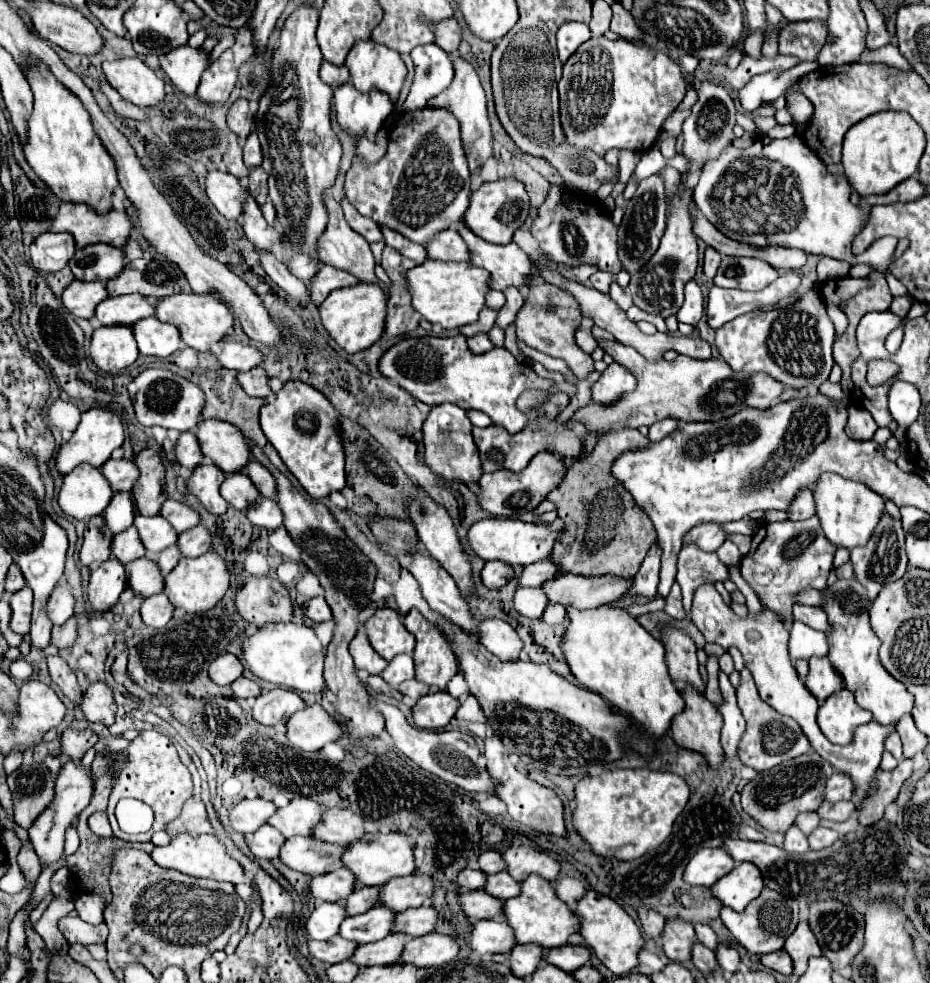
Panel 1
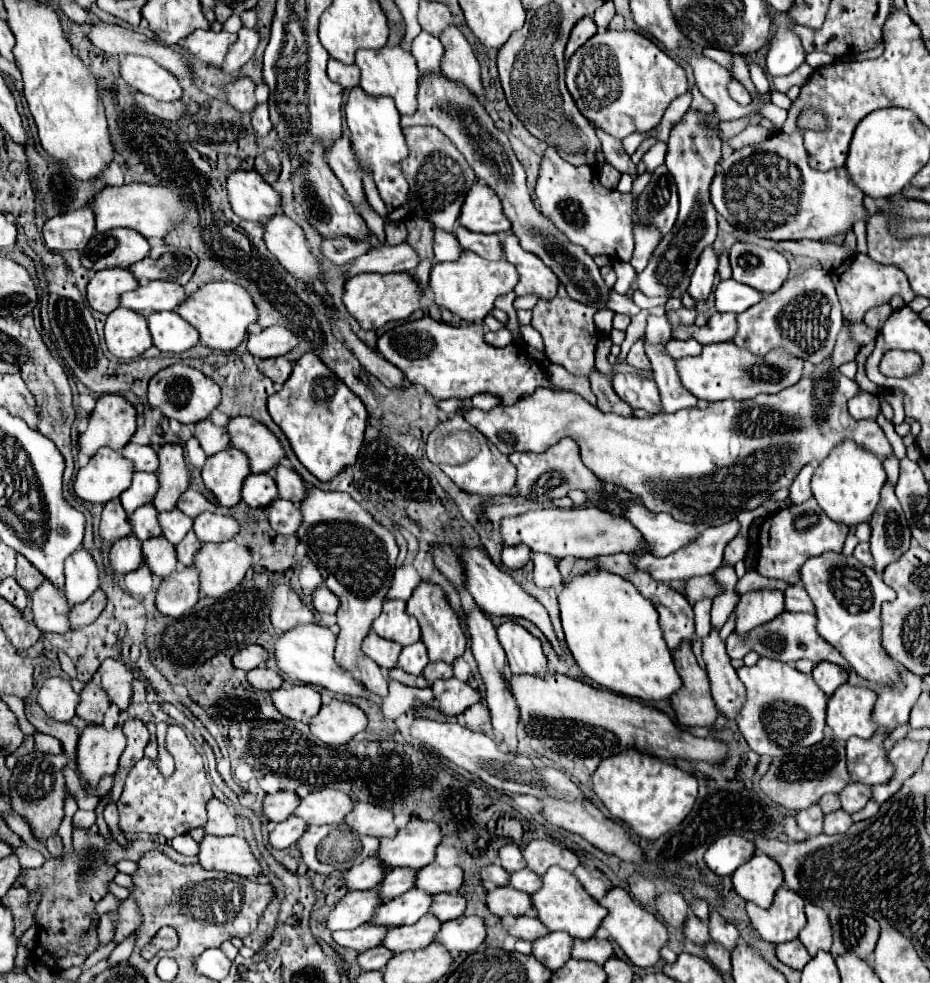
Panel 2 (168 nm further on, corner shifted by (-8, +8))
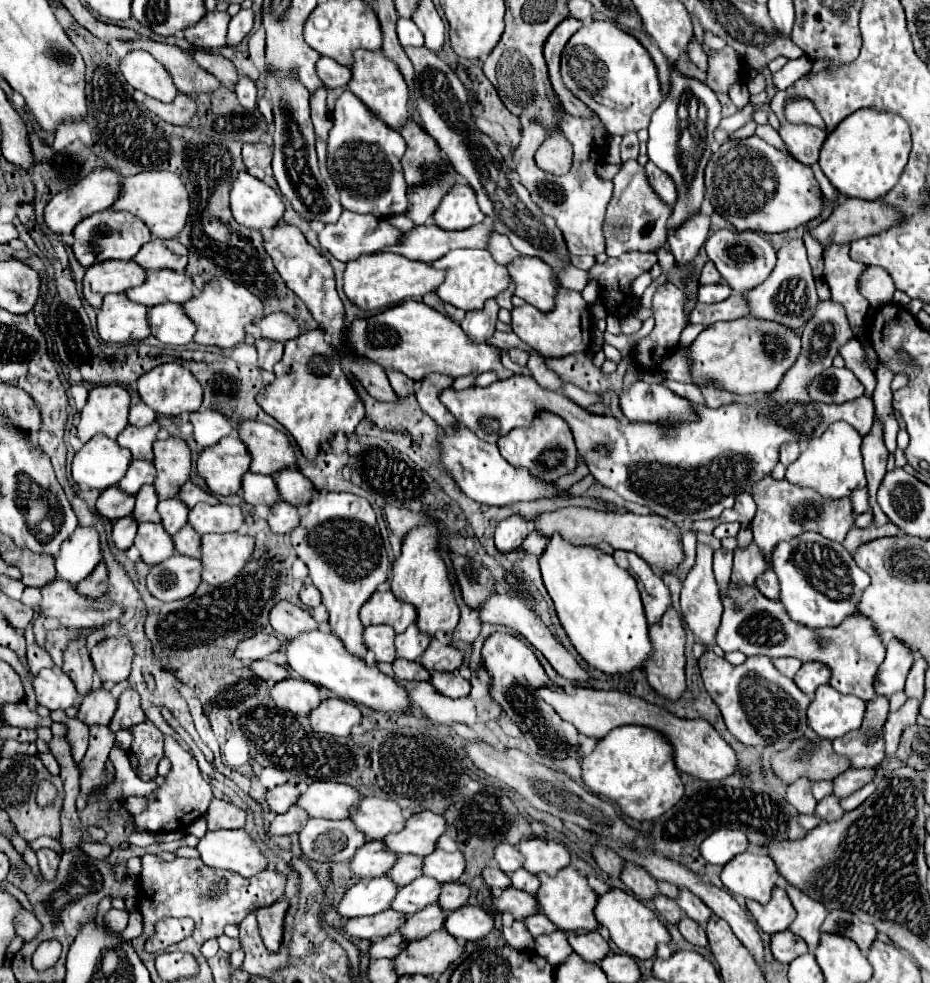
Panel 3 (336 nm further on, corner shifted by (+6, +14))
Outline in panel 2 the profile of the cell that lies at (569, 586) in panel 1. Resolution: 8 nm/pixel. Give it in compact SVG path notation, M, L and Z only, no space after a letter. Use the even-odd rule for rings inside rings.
M730 520L722 526L712 526L706 528L700 538L696 542L692 542L690 546L666 556L666 558L656 558L652 554L644 554L640 558L632 558L632 562L636 562L636 566L640 566L640 570L648 570L648 574L652 574L652 578L656 578L658 582L672 582L672 580L688 580L692 576L702 576L702 574L712 574L716 572L716 568L720 568L722 564L722 552L728 546L728 542L738 534L740 524L738 520Z

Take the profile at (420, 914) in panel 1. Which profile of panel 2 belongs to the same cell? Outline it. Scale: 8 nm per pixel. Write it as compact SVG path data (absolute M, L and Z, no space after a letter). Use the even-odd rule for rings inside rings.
M436 894L432 896L432 916L436 916L440 922L454 920L464 914L466 900L460 894Z

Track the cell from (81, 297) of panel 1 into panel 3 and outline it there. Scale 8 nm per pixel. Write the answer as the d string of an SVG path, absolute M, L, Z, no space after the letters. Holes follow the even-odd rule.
M106 260L94 264L86 270L84 276L84 298L94 306L102 306L102 298L110 292L126 292L146 280L146 270L136 262Z

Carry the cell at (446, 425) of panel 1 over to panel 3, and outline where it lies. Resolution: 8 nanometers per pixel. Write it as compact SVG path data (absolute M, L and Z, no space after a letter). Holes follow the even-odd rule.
M458 426L456 432L446 434L442 438L442 466L454 476L456 484L462 488L462 492L482 504L494 504L494 506L506 506L514 502L530 502L540 498L556 498L566 494L566 490L558 490L554 484L542 484L536 476L530 476L526 468L514 468L510 462L506 462L498 450L496 444L488 444L474 436L464 426Z

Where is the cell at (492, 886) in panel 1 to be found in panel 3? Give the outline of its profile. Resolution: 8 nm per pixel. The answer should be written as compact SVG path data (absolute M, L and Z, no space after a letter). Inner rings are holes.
M520 868L518 872L514 872L510 878L512 878L512 886L518 888L518 890L524 890L524 892L536 894L538 888L540 888L540 880L538 880L538 876L526 872L524 868Z

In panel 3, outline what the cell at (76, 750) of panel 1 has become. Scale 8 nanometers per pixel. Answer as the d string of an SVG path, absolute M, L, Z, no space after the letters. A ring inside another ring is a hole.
M74 638L64 652L64 666L62 670L72 678L80 696L92 690L92 676L94 664L90 660L90 652L86 648L86 638Z

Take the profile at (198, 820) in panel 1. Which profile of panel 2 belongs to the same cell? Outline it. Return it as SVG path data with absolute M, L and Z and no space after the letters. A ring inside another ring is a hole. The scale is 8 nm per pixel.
M210 798L208 800L208 806L206 806L206 812L208 812L208 820L202 826L206 834L228 836L228 834L236 834L238 832L236 816L228 808L228 804L220 802L218 798Z

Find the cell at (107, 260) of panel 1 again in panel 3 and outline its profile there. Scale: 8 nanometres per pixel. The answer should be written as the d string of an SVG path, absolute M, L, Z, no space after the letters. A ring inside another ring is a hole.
M110 208L104 212L92 214L90 218L84 218L74 228L72 250L78 262L84 268L88 268L104 260L132 260L148 240L152 240L152 234L150 234L150 228L142 220L138 220L136 216L130 216L130 212L116 212Z

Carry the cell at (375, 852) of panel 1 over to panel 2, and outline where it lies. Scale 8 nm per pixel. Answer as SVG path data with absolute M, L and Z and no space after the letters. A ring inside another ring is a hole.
M412 818L394 838L382 838L376 858L390 868L420 870L434 860L434 850L440 844L440 826Z

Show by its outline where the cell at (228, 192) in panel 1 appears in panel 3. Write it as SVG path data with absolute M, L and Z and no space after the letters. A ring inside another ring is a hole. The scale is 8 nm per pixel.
M240 172L230 192L232 214L238 224L254 230L270 230L284 222L282 198L262 180Z

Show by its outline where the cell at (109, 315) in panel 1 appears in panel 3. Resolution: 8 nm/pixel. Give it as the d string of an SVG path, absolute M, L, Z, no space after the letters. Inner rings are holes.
M150 270L146 284L126 290L126 296L144 306L156 306L164 302L184 304L194 296L194 282L190 276L174 270Z

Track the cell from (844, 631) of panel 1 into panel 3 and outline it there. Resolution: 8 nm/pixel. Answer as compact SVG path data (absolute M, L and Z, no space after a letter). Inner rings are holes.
M802 532L798 536L794 536L794 540L790 540L790 542L776 544L770 566L780 580L780 602L786 606L786 612L790 614L790 618L794 622L806 624L808 628L838 626L848 614L856 612L860 596L862 596L864 588L870 584L870 576L856 566L852 554L846 552L846 548L842 548L840 542L826 540L822 534L816 534L816 532Z

